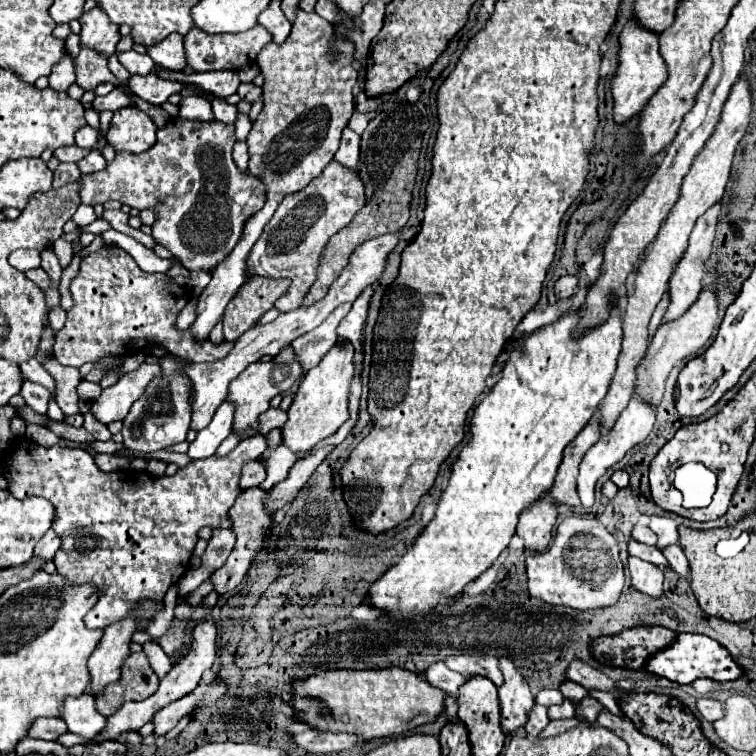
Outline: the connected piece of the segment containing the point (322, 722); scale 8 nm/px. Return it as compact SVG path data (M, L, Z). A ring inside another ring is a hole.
M400 667L318 671L308 679L294 681L292 688L296 699L294 717L298 721L316 731L354 733L364 741L400 735L422 723L434 721L440 715L446 699L446 695L432 687L426 679L420 679L416 673Z

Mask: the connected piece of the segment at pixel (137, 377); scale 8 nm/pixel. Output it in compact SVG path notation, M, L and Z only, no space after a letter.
M142 363L136 371L122 375L116 385L104 389L102 395L90 403L90 413L106 425L112 421L122 421L128 415L132 403L142 397L148 383L160 373L160 365Z

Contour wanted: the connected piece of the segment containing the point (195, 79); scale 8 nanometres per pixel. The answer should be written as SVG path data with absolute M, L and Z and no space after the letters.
M158 71L160 77L182 83L196 83L204 91L212 91L216 97L224 99L232 93L236 93L240 79L236 71L208 71L208 73L192 73L186 75L182 72Z

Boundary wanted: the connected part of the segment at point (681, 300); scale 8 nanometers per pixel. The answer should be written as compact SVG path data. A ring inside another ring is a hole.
M722 201L714 203L696 223L692 235L690 235L690 243L688 243L688 249L686 253L682 255L674 275L670 277L670 295L672 295L672 303L668 307L668 315L664 317L664 321L672 321L676 317L680 317L700 295L702 291L702 277L704 277L704 267L706 267L706 261L710 259L712 255L712 245L714 245L714 237L716 237L716 225L720 221L720 215L722 215Z

